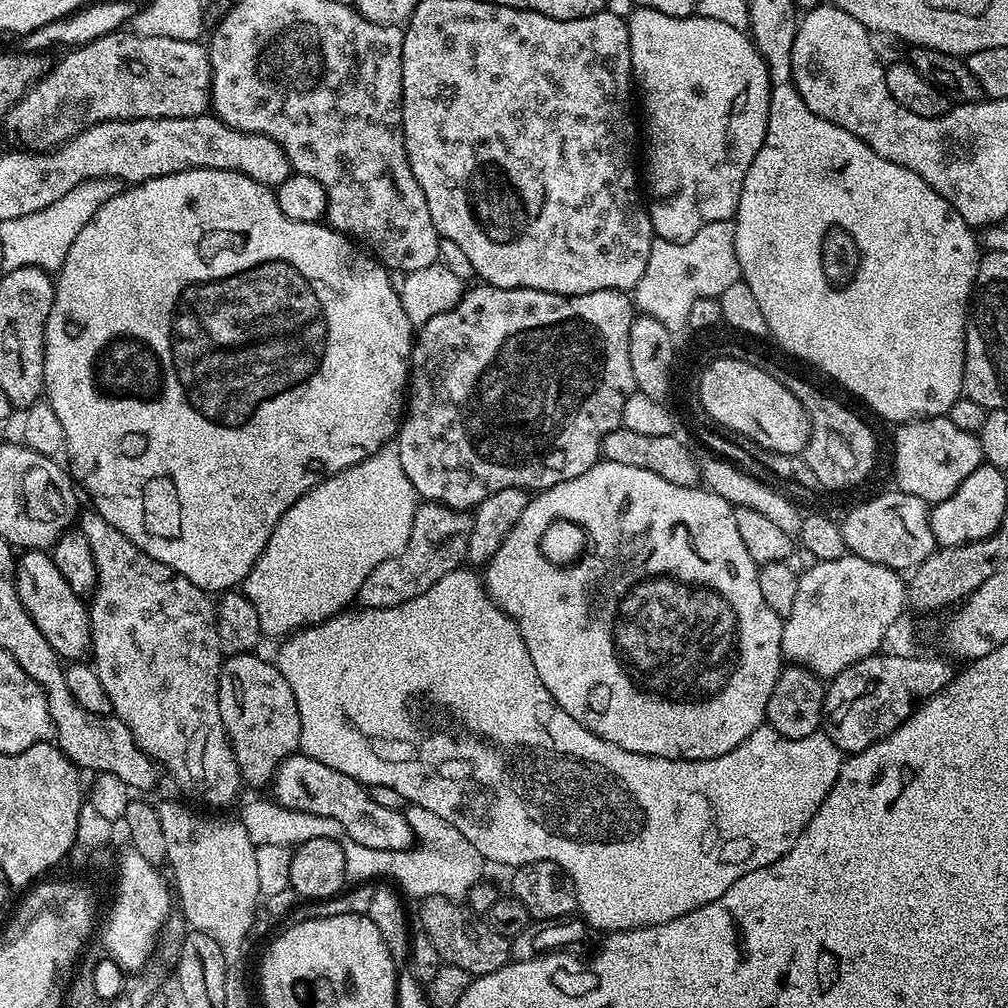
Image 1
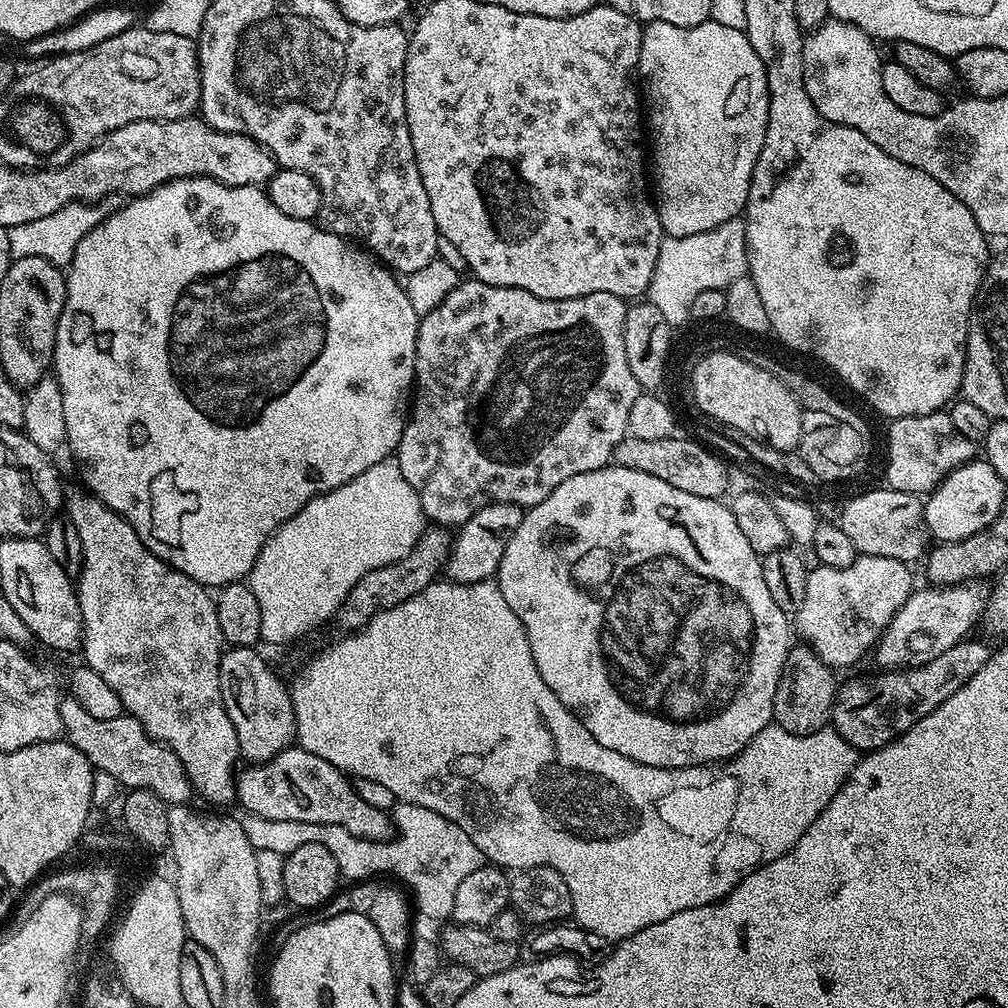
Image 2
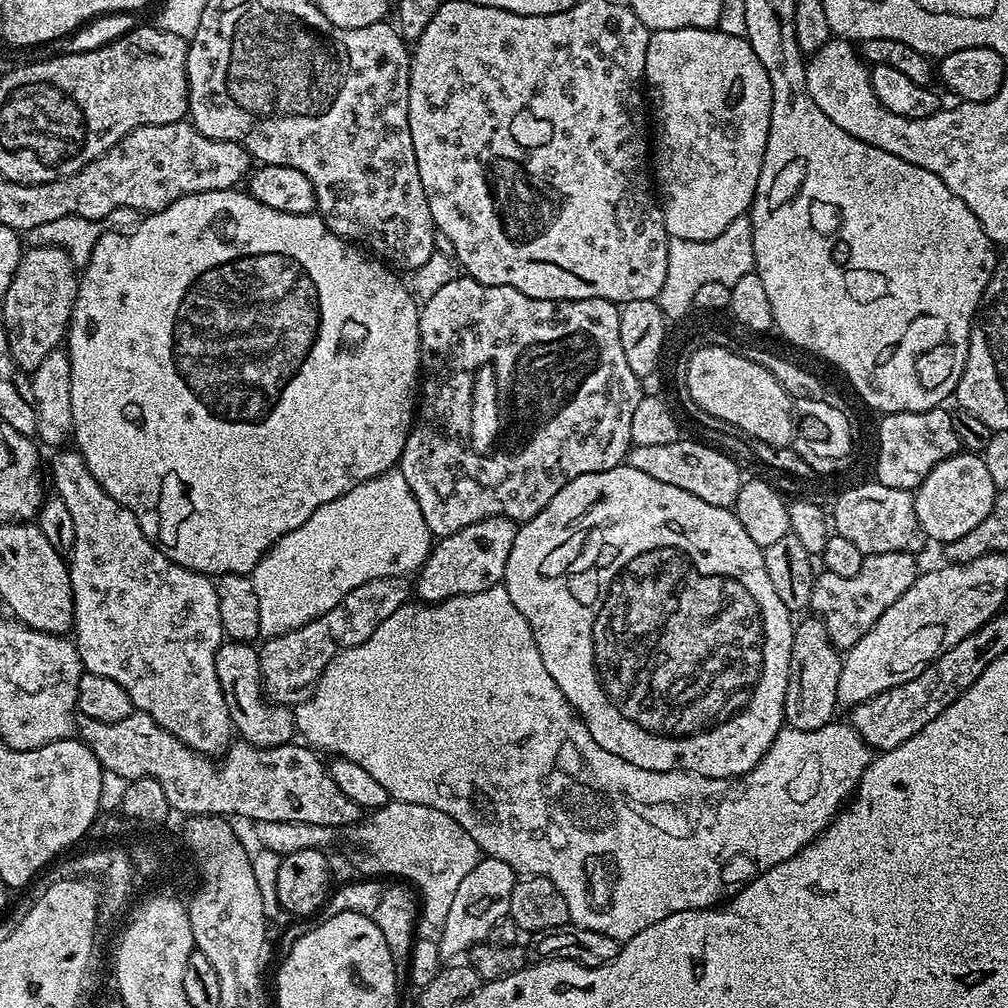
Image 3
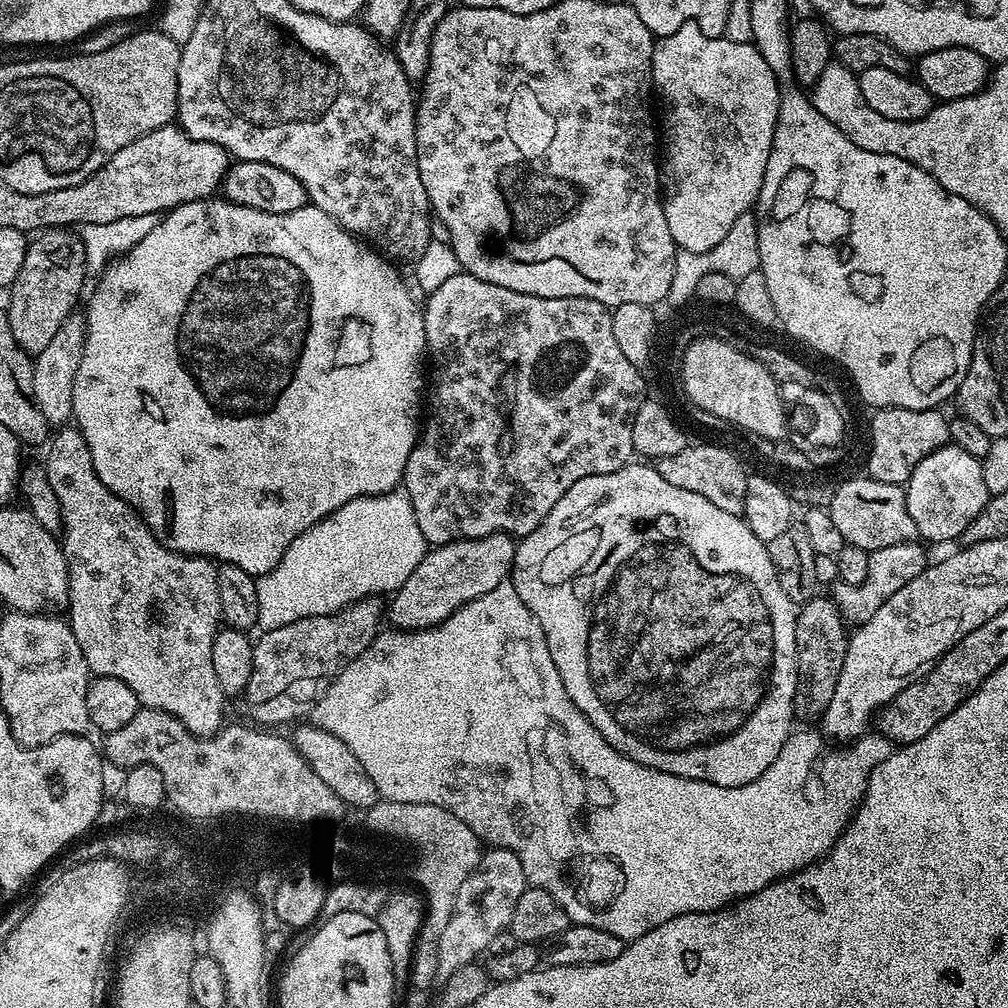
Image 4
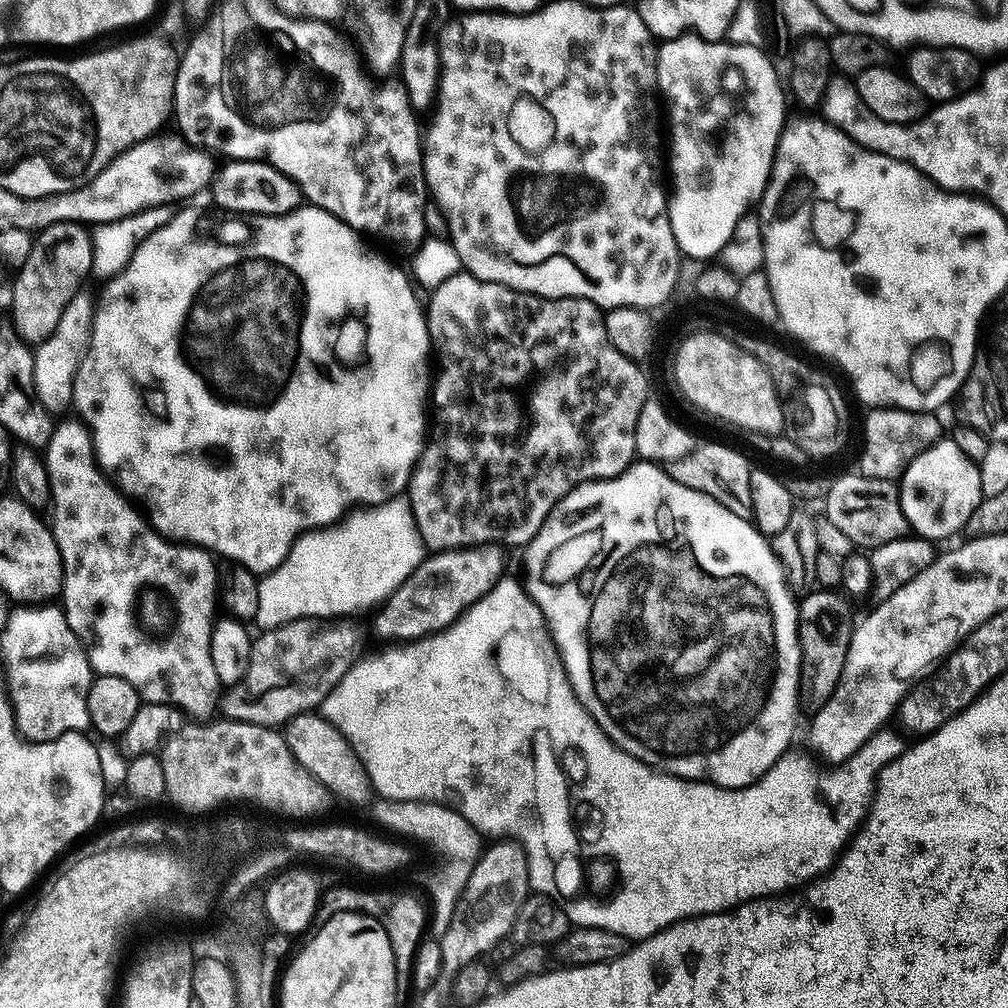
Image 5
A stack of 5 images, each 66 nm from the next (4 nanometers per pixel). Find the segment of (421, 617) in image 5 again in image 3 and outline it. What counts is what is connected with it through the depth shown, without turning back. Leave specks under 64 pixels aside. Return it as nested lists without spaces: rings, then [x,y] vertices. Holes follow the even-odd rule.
[[[491,516],[474,522],[449,536],[439,537],[414,576],[414,596],[425,604],[441,604],[455,596],[473,596],[501,583],[506,574],[506,558],[514,547],[517,521]]]

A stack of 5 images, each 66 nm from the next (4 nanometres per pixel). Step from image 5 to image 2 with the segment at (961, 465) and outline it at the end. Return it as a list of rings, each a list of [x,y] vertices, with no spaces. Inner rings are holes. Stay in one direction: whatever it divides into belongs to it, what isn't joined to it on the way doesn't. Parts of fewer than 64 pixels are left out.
[[[973,458],[968,463],[958,466],[942,483],[927,493],[923,501],[924,526],[931,539],[936,542],[958,542],[986,530],[994,518],[1000,516],[1006,503],[1004,496],[1006,481],[983,458]]]

